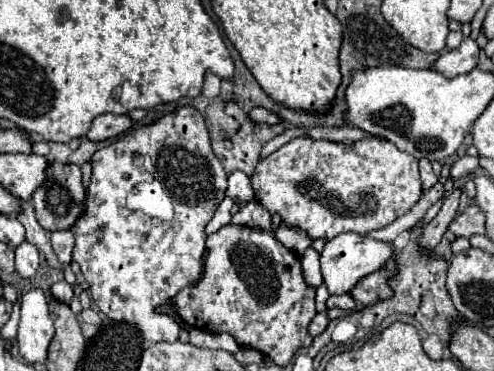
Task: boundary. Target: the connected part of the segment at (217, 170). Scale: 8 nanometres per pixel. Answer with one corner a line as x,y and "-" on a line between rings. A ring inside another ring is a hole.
179,107
173,113
167,113
165,117
155,121
153,125
139,127
133,133
127,133
121,139
113,141
109,147
99,149
91,159
91,167
93,175
89,185
89,197
85,203
87,213
73,225
73,261
81,265
95,305
109,319
137,325
143,337
151,343
177,341
177,321
167,315
155,313
155,307
167,303
183,287
193,285
199,279
205,255
205,225
213,217
227,189
227,173
211,151
209,131
203,123
203,115
199,115
199,111
193,107
-
143,181
159,181
163,185
175,207
175,215
171,221
165,223
161,219
149,219
143,211
133,211
127,207
129,193
137,189
137,185

